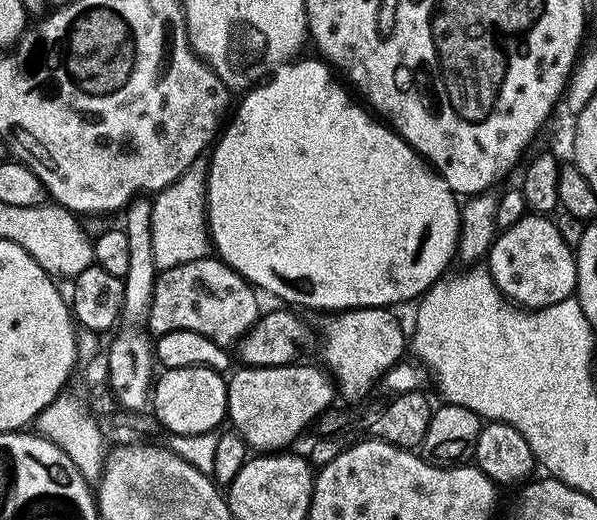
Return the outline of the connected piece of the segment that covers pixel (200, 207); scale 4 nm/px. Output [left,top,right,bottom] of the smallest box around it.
[151,163,211,270]

